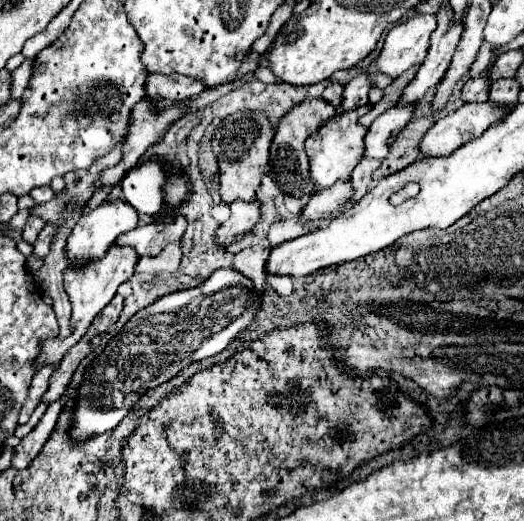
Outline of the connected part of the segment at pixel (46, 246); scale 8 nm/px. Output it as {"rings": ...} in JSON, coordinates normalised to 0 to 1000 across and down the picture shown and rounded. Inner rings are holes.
{"rings":[[[88,432],[84,443],[73,451],[73,459],[69,459],[69,466],[65,466],[65,482],[61,482],[65,493],[73,493],[73,497],[84,497],[84,493],[88,493],[88,486],[95,482],[99,451],[103,451],[103,440],[95,440],[95,432]]]}

